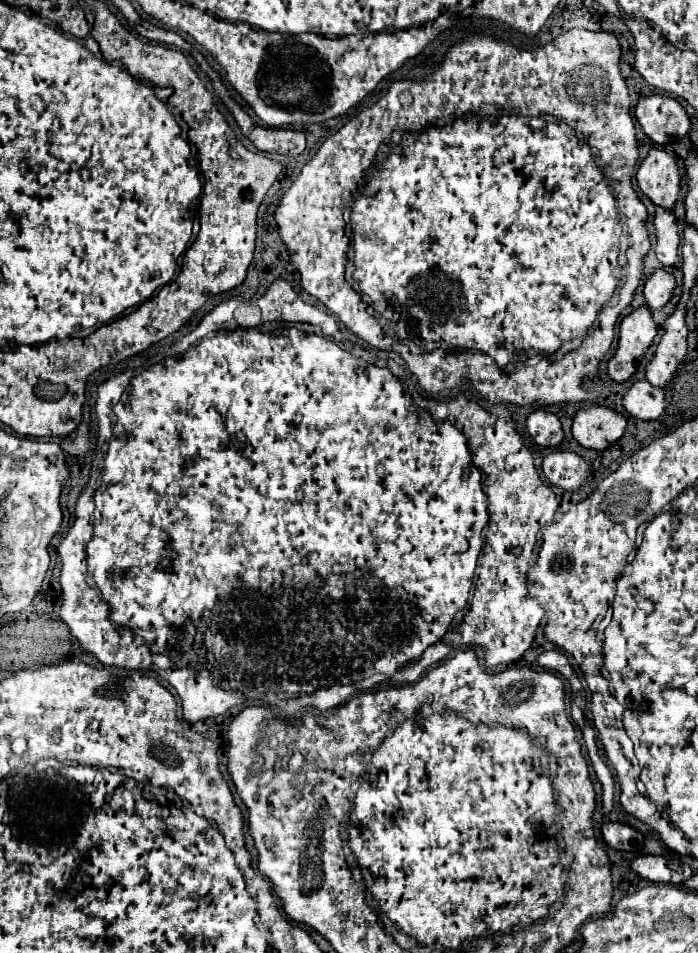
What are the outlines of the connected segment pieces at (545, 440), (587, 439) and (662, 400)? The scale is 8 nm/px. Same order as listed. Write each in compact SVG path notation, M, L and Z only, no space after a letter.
M542 409L532 411L528 415L528 433L540 447L560 447L564 441L564 433L556 415L546 413Z
M590 407L576 413L572 423L574 439L594 451L604 451L616 445L626 431L626 417L608 407Z
M636 381L624 395L624 409L640 421L656 421L666 411L666 395L648 381Z

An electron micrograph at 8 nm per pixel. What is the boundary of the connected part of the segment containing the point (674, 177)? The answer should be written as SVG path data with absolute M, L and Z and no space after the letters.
M652 147L638 169L638 187L658 207L674 211L680 193L680 171L672 155L660 147Z

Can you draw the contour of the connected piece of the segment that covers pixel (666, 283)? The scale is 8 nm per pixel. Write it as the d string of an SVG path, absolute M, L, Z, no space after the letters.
M656 269L644 283L644 297L650 309L662 309L670 299L676 287L674 275L664 269Z

